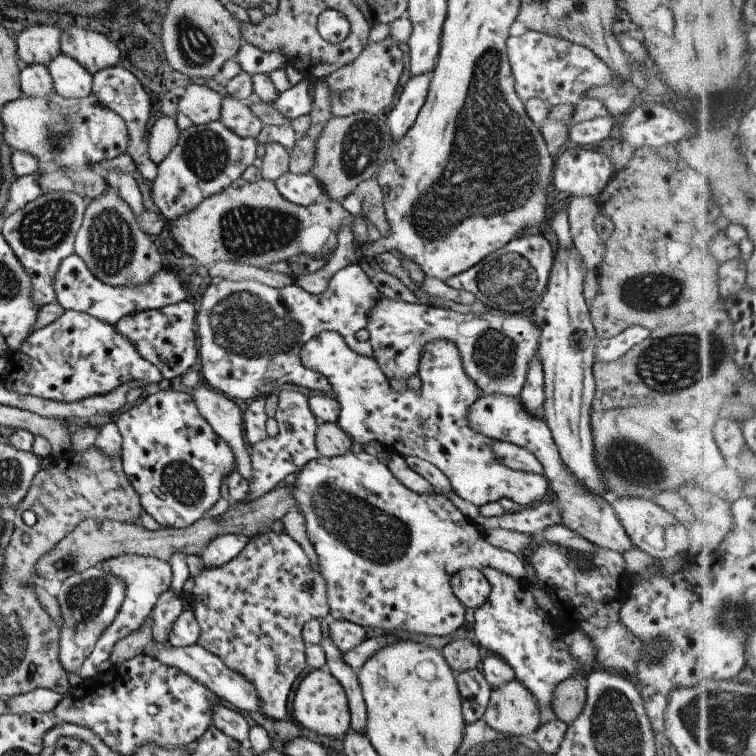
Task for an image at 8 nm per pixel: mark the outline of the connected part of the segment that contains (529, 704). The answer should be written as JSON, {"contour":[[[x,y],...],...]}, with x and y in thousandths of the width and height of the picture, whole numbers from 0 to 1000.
{"contour":[[[684,898],[649,917],[639,952],[656,968],[672,974],[705,974],[714,963],[709,923]]]}

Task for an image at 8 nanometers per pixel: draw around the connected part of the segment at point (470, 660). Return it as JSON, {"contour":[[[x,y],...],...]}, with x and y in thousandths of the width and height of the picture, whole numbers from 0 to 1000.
{"contour":[[[616,844],[598,847],[582,862],[601,892],[631,885],[638,876],[638,857]]]}

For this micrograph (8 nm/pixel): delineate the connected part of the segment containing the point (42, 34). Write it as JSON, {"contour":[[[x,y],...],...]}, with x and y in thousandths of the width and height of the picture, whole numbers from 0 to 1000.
{"contour":[[[45,34],[21,48],[28,86],[63,89],[81,71],[81,42],[69,34]]]}

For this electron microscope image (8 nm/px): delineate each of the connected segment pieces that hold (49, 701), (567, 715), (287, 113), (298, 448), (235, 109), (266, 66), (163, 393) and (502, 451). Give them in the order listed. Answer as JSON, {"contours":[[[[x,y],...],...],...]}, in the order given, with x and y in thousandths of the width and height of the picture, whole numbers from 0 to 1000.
{"contours":[[[[49,911],[33,918],[24,918],[8,926],[11,944],[37,944],[66,942],[82,927],[83,919],[71,913]]],[[[749,897],[733,913],[730,939],[737,951],[750,960],[757,958],[772,939],[776,914],[774,901],[763,897]]],[[[403,103],[396,111],[369,124],[361,140],[382,160],[413,147],[415,130],[410,122],[411,106]]],[[[376,515],[370,519],[364,550],[369,571],[362,579],[354,577],[347,585],[331,590],[333,638],[328,638],[328,656],[315,663],[315,667],[328,667],[328,664],[349,656],[358,647],[382,636],[407,611],[423,603],[417,587],[418,571],[423,560],[410,542],[407,529],[394,516]]],[[[307,128],[294,132],[290,160],[310,177],[323,183],[340,183],[349,171],[333,146]]],[[[320,58],[310,82],[317,85],[317,93],[327,98],[345,98],[360,93],[376,91],[381,82],[373,69],[349,69],[333,58]]],[[[212,516],[190,526],[184,537],[161,546],[152,558],[161,577],[159,611],[169,636],[185,659],[187,672],[209,690],[210,696],[230,700],[247,698],[269,687],[270,680],[288,665],[296,653],[294,638],[312,618],[307,593],[292,582],[278,561],[267,553],[254,522],[246,519]]],[[[656,583],[653,585],[651,598],[653,598],[653,603],[661,608],[661,614],[667,614],[667,616],[672,616],[672,619],[720,628],[717,614],[714,614],[706,601],[702,601],[692,591],[671,583]]]]}

